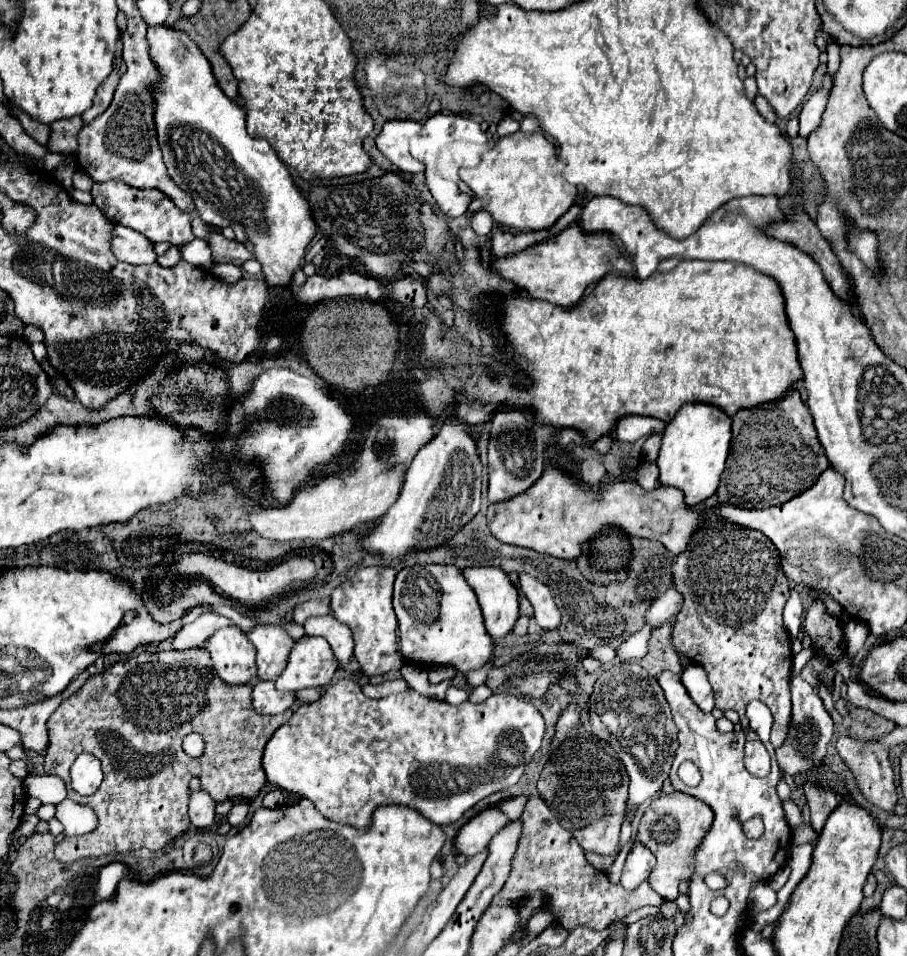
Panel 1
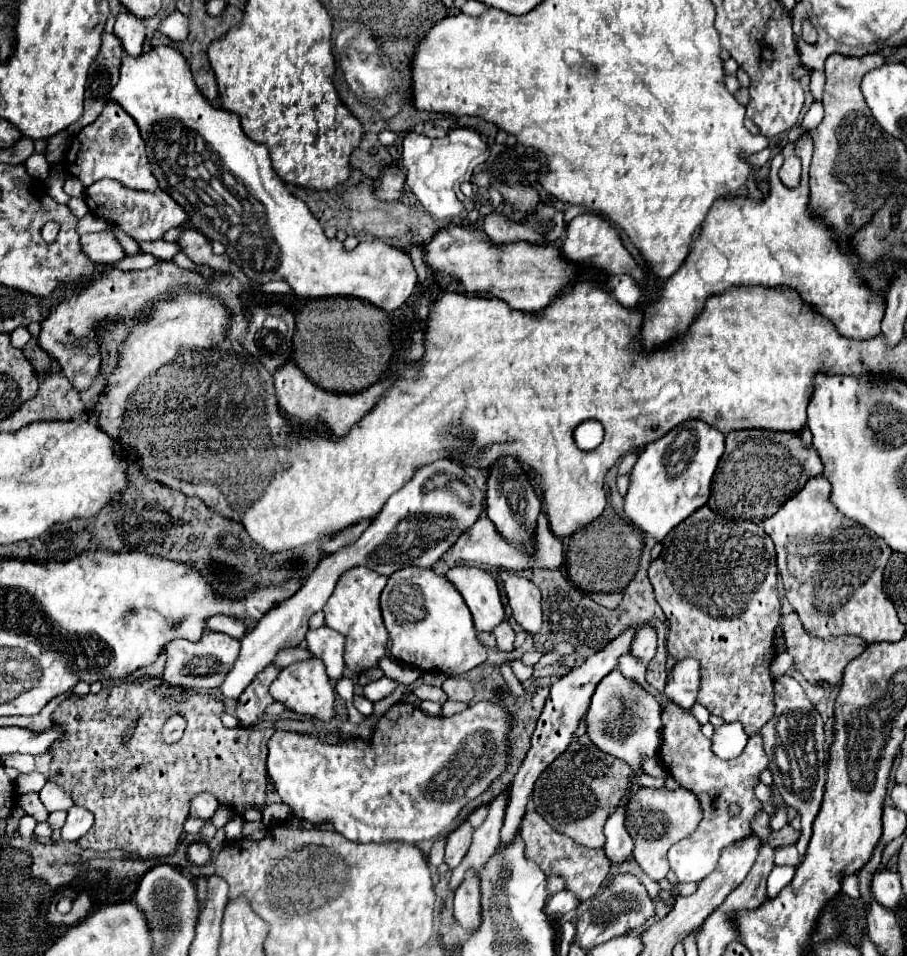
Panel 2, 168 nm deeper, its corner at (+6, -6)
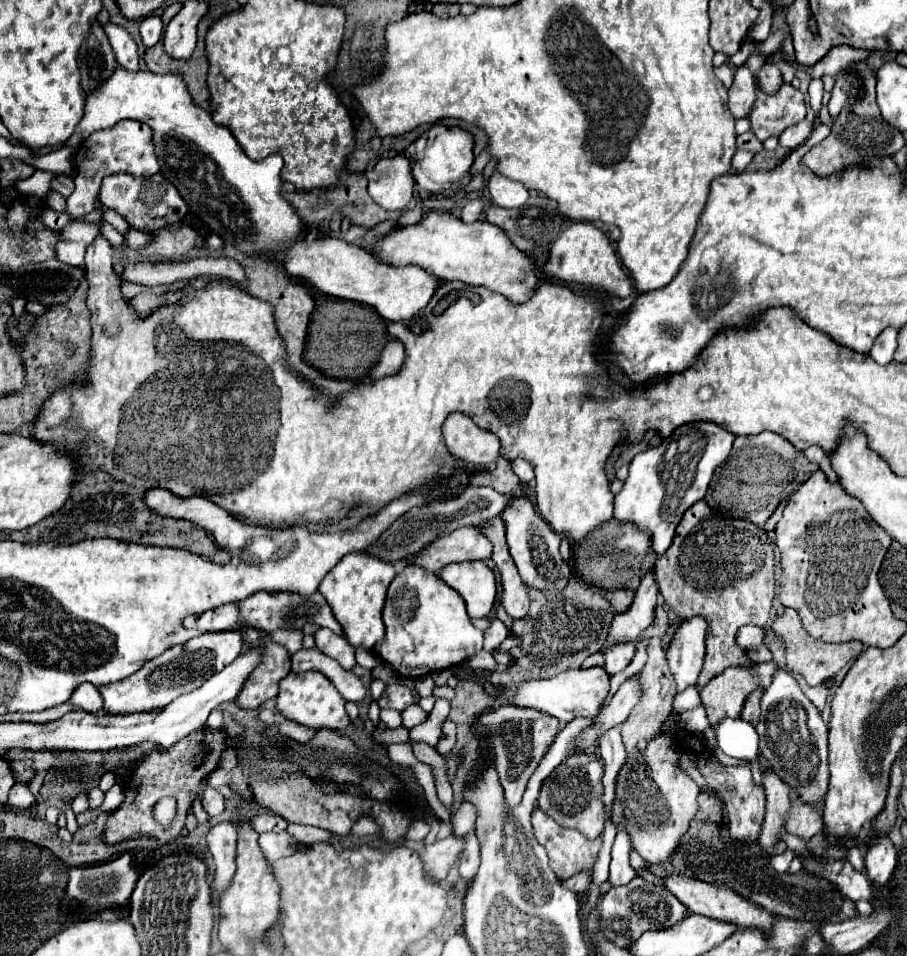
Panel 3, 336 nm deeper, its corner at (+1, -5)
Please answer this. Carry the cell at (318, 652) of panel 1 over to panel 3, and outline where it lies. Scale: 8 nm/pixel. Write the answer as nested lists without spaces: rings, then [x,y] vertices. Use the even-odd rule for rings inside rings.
[[[308,670],[308,672],[290,672],[286,678],[280,682],[280,692],[276,696],[276,710],[306,728],[332,728],[332,730],[344,730],[350,724],[350,716],[344,710],[346,700],[338,694],[334,684],[318,670]]]

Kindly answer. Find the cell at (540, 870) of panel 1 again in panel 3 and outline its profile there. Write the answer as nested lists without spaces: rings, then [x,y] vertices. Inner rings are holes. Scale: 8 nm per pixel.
[[[540,808],[532,812],[532,828],[536,840],[546,848],[550,868],[560,880],[568,880],[582,868],[592,868],[602,844],[602,838],[586,838],[578,830],[562,828]]]

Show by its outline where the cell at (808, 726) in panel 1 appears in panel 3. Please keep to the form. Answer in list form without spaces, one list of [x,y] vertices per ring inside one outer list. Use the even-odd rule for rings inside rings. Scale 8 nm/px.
[[[782,668],[774,672],[772,684],[762,694],[760,708],[756,732],[760,736],[762,756],[768,760],[770,768],[786,780],[792,792],[798,792],[806,802],[820,804],[828,790],[828,728],[820,712],[804,696],[794,676]]]

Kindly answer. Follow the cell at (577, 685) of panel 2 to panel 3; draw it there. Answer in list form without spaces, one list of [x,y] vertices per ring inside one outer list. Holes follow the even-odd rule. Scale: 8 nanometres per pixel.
[[[648,572],[642,578],[640,588],[636,590],[636,598],[632,606],[624,614],[614,614],[610,634],[604,642],[604,648],[614,642],[638,642],[642,636],[642,630],[648,628],[654,620],[654,608],[656,608],[656,596],[658,596],[658,584],[654,572]]]

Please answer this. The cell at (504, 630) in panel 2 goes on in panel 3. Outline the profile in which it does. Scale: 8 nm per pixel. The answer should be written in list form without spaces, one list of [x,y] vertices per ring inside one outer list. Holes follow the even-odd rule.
[[[492,618],[488,630],[484,632],[484,650],[494,650],[496,646],[502,644],[504,638],[508,638],[508,634],[510,634],[508,628],[500,620]]]

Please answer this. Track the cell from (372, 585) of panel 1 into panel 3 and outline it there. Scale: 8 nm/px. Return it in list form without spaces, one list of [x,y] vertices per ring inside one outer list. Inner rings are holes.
[[[352,552],[346,554],[330,574],[320,582],[318,590],[324,594],[324,598],[330,602],[334,616],[342,624],[346,638],[354,648],[364,646],[366,650],[372,650],[378,640],[384,638],[384,622],[382,622],[382,608],[386,600],[386,590],[396,576],[396,566],[390,562],[384,562],[372,554],[366,552]]]

